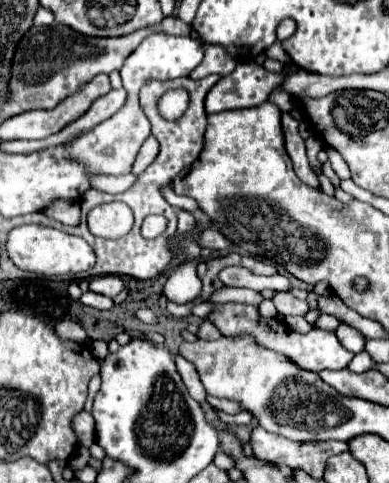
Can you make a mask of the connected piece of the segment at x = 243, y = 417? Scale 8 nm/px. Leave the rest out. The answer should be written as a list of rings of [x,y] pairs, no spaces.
[[[240,411],[238,415],[224,415],[224,413],[218,413],[218,415],[220,415],[220,417],[222,417],[222,421],[224,421],[224,423],[228,423],[228,425],[232,425],[232,423],[248,425],[248,423],[254,419],[250,411]]]

